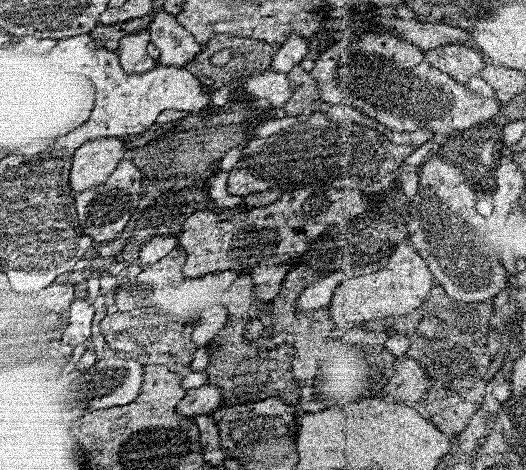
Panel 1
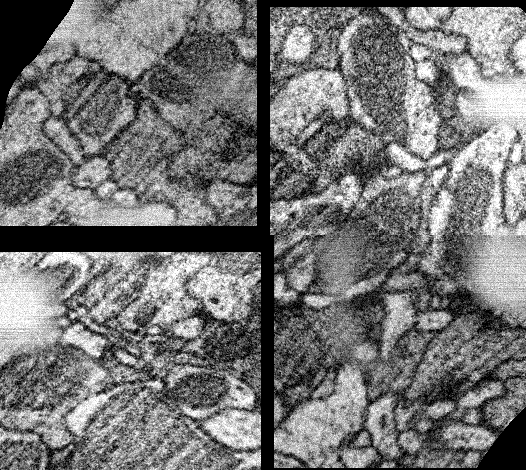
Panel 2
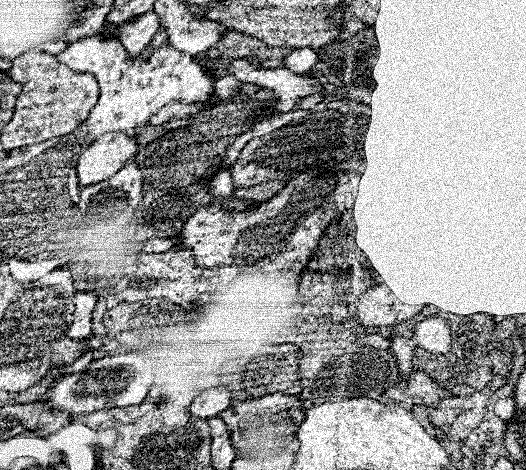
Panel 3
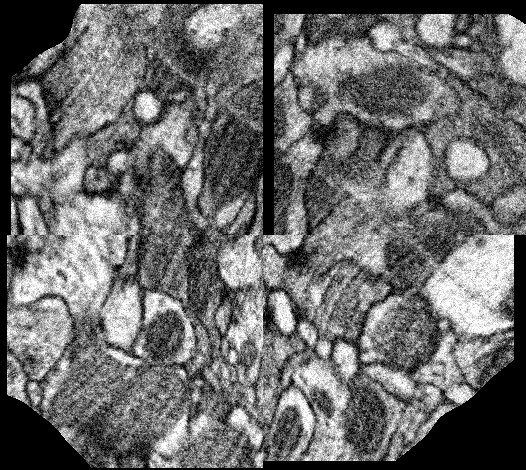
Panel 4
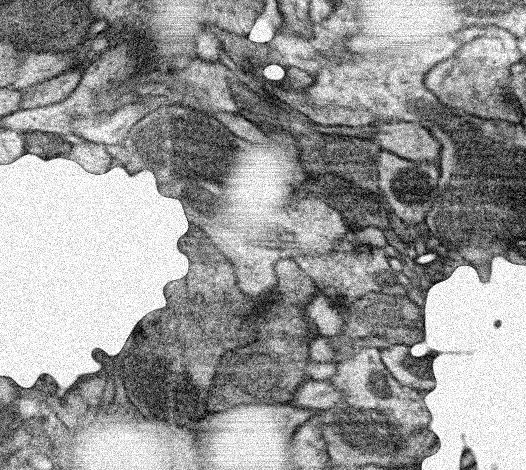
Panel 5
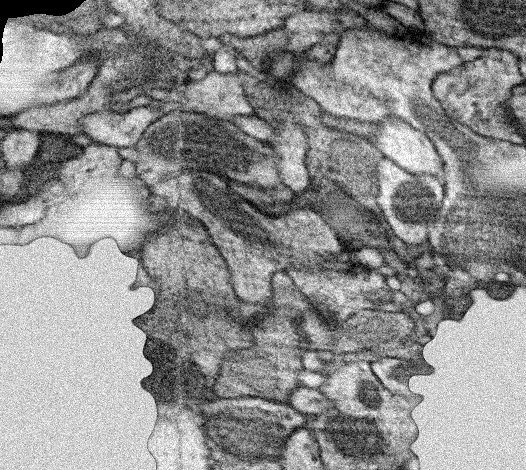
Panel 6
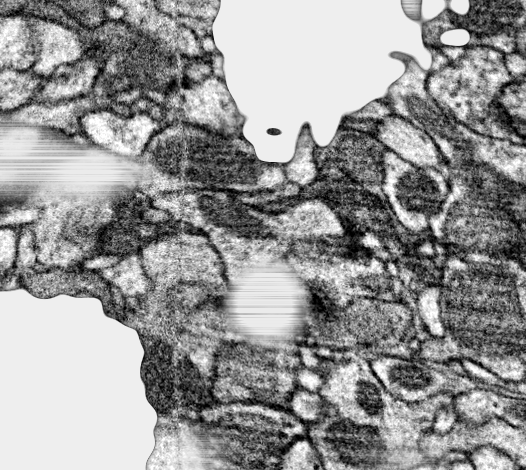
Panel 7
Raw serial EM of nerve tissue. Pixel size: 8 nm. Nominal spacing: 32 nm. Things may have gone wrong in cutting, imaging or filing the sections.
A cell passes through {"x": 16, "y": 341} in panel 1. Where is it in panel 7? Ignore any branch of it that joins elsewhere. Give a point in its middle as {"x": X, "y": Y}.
{"x": 490, "y": 315}

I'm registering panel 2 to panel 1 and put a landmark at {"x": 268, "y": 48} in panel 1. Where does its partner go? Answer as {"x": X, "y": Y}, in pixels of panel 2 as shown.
{"x": 424, "y": 342}

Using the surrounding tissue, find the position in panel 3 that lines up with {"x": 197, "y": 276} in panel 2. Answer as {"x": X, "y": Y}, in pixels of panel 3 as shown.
{"x": 211, "y": 267}

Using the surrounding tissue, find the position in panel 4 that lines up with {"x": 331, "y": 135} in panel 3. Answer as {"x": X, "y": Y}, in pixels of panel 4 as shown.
{"x": 240, "y": 138}

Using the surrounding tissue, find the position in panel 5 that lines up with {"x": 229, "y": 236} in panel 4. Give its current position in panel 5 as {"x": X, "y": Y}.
{"x": 295, "y": 202}

